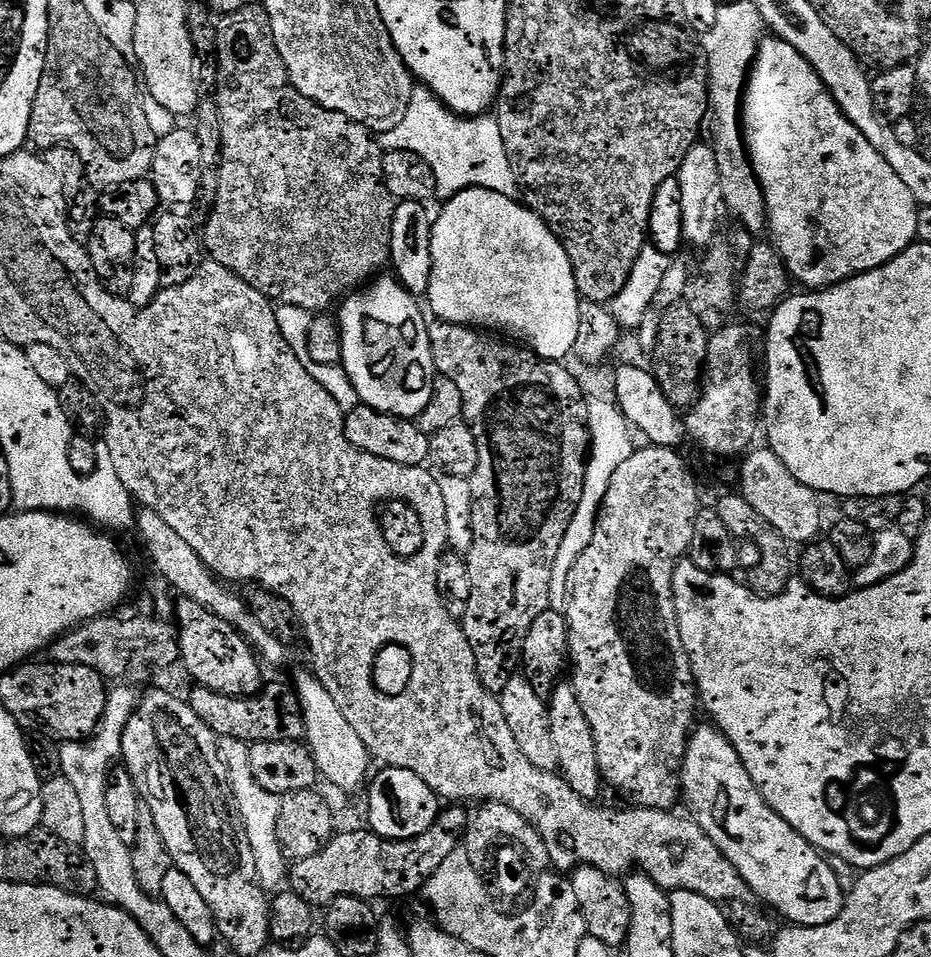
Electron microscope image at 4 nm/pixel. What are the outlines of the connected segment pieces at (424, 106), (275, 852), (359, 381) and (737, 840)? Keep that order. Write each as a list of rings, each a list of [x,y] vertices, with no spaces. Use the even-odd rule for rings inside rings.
[[[413,87],[410,94],[410,106],[406,106],[406,118],[394,126],[394,130],[377,135],[377,144],[382,152],[413,152],[418,154],[430,166],[436,179],[436,196],[451,198],[468,188],[485,188],[494,190],[494,194],[515,197],[518,189],[514,182],[514,170],[510,170],[510,158],[506,158],[506,146],[502,142],[502,130],[498,130],[495,115],[472,116],[467,120],[464,116],[455,116],[451,107],[440,100],[429,88]]]
[[[223,738],[218,744],[220,763],[224,766],[226,784],[230,789],[230,800],[234,805],[234,811],[240,821],[241,828],[246,834],[250,850],[254,856],[256,878],[260,881],[261,888],[276,890],[286,880],[286,861],[276,838],[280,797],[270,794],[270,790],[262,790],[262,786],[258,786],[254,782],[253,775],[249,772],[248,750],[249,745],[243,744],[243,742],[234,738]]]
[[[381,275],[367,286],[351,293],[339,305],[338,319],[342,330],[342,369],[348,375],[350,383],[356,387],[363,403],[379,412],[388,412],[392,416],[414,418],[426,406],[432,397],[432,387],[436,385],[438,375],[434,358],[430,350],[428,320],[420,313],[417,297],[411,296],[391,275]]]
[[[707,726],[697,727],[688,738],[688,748],[684,751],[684,759],[680,761],[680,790],[683,803],[688,803],[687,811],[691,819],[722,850],[734,870],[748,884],[748,891],[761,905],[767,906],[773,913],[785,916],[787,923],[801,928],[826,926],[838,914],[844,905],[845,889],[840,889],[840,880],[836,872],[827,864],[819,848],[816,848],[802,834],[795,832],[782,817],[764,801],[762,794],[754,786],[750,774],[746,774],[746,766],[742,766],[742,758],[730,746],[728,739],[720,733],[719,728]]]

